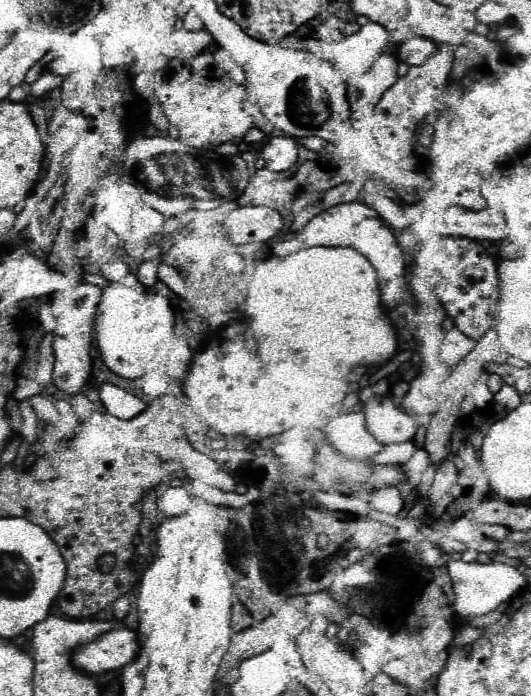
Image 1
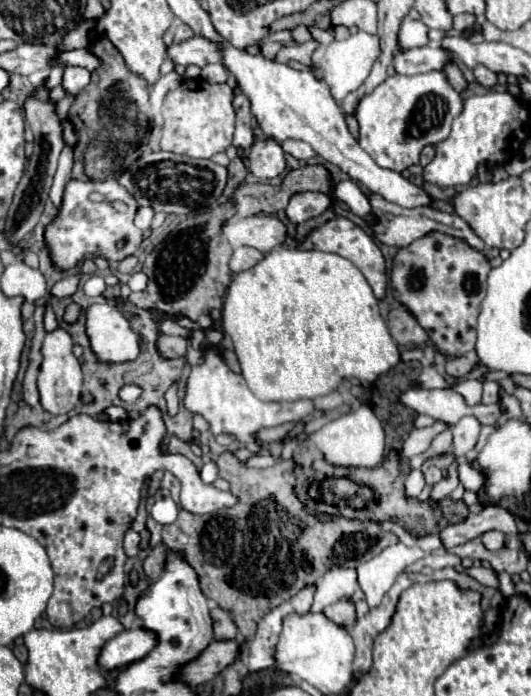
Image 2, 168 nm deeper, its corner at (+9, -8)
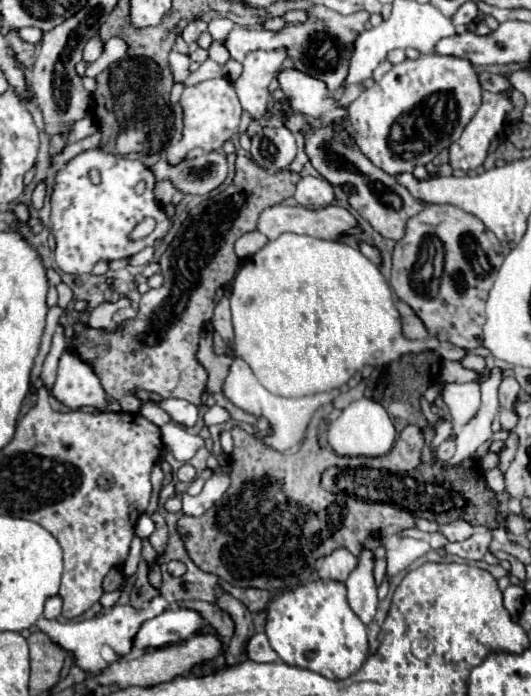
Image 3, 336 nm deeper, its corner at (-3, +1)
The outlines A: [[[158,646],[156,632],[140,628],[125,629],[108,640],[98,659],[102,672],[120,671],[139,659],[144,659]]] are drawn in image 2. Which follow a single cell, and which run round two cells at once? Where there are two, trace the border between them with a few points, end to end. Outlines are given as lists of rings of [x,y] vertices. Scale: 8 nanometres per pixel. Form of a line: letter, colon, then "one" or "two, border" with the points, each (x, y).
A: one

